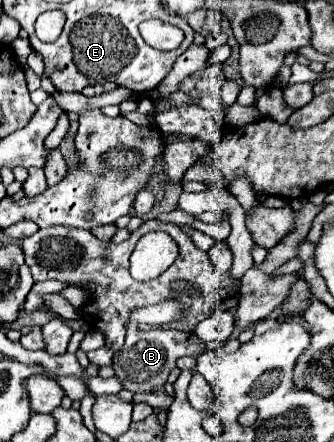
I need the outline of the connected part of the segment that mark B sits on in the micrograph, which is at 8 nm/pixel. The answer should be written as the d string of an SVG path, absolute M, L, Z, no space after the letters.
M136 326L128 328L126 344L122 350L114 354L112 368L118 376L118 380L124 384L126 390L132 392L158 392L170 374L170 370L176 366L176 360L182 356L198 356L206 350L206 344L198 340L192 332L180 332L180 330L148 330L140 332Z

